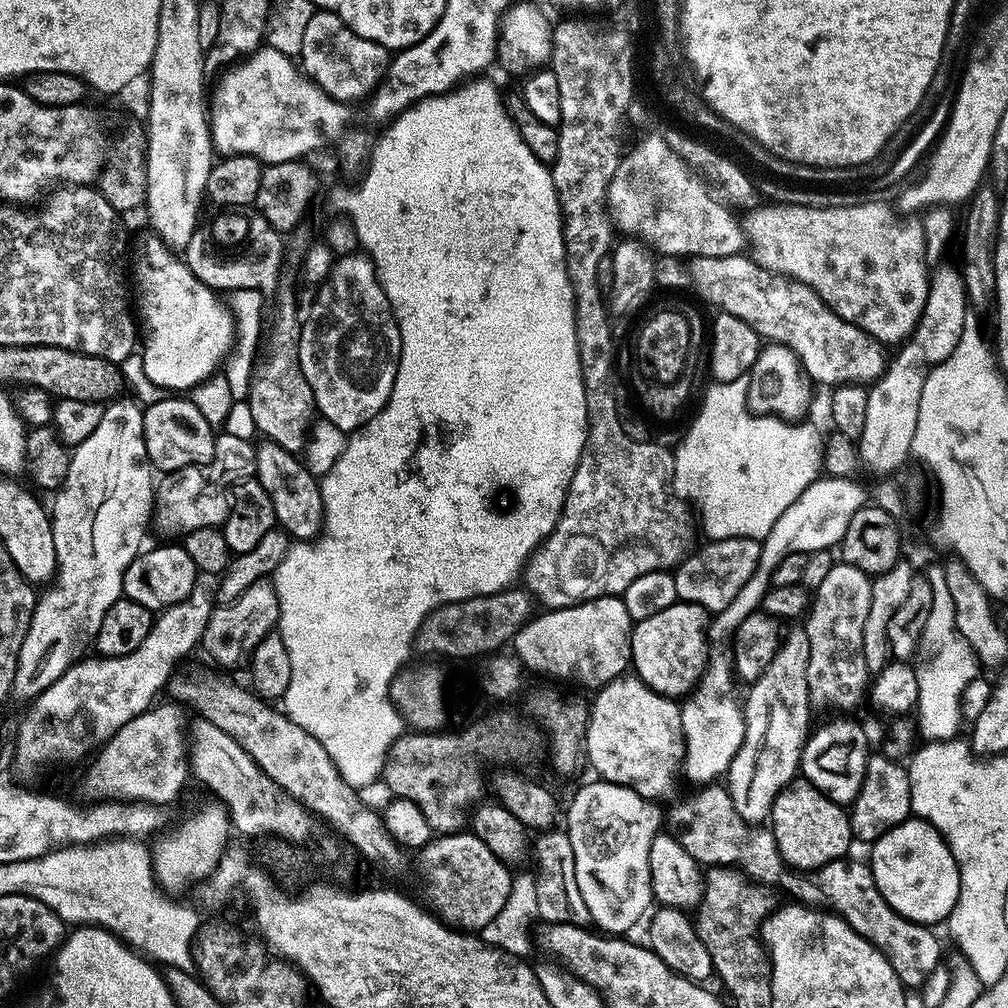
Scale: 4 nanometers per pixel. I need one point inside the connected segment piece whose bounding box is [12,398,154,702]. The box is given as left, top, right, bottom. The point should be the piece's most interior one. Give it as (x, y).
(99, 515)

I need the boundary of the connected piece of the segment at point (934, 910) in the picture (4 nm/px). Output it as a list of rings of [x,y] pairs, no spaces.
[[[909,818],[874,843],[870,863],[879,893],[896,913],[925,926],[943,923],[958,902],[960,875],[950,846],[931,823]]]

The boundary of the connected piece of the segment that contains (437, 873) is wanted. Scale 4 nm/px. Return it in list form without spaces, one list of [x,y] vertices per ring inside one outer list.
[[[468,830],[440,834],[422,852],[423,855],[428,855],[420,864],[420,884],[424,887],[423,903],[433,916],[469,934],[479,933],[488,922],[498,918],[499,911],[510,896],[514,876],[509,865],[491,853],[490,847],[479,837]]]

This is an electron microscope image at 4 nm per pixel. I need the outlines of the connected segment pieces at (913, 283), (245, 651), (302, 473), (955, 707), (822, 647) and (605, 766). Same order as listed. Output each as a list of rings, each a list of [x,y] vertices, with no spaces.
[[[868,200],[865,204],[836,204],[833,208],[811,208],[808,204],[764,204],[761,203],[759,206],[751,209],[747,213],[748,217],[743,217],[742,227],[744,229],[744,239],[746,241],[747,251],[750,253],[750,256],[753,260],[756,261],[761,267],[767,270],[770,273],[775,274],[780,278],[787,278],[789,280],[794,280],[798,283],[805,284],[806,286],[813,288],[820,296],[822,302],[826,304],[830,308],[830,310],[836,312],[841,316],[842,319],[845,319],[846,322],[856,324],[858,327],[862,329],[862,331],[868,332],[870,335],[874,337],[874,339],[879,340],[880,343],[884,346],[893,346],[899,345],[901,342],[908,339],[909,336],[912,335],[914,329],[916,329],[916,323],[918,322],[918,318],[922,314],[922,310],[926,306],[926,294],[928,293],[928,282],[930,279],[930,261],[928,259],[928,241],[924,238],[924,226],[923,223],[919,219],[916,220],[912,216],[899,216],[898,213],[895,212],[894,209],[891,208],[888,204],[883,204],[880,200]]]
[[[271,579],[259,580],[254,582],[254,586],[250,586],[250,590],[246,590],[246,594],[242,594],[242,598],[213,607],[200,644],[205,654],[213,660],[213,665],[227,670],[226,668],[232,668],[243,660],[245,663],[258,642],[262,642],[262,638],[266,638],[277,627],[279,619],[280,607],[275,586]]]
[[[264,438],[256,444],[255,468],[255,479],[270,495],[279,527],[296,540],[318,536],[323,527],[324,514],[320,485],[317,477],[309,472],[303,461],[280,444]]]
[[[945,590],[939,593],[938,612],[928,618],[928,628],[920,636],[918,646],[921,653],[932,655],[922,666],[917,667],[916,713],[920,718],[917,718],[916,724],[919,733],[923,733],[929,741],[953,739],[959,724],[962,724],[961,694],[970,682],[979,679],[982,665],[968,640],[958,630],[954,601],[952,595]]]
[[[843,562],[833,563],[830,574],[814,589],[802,627],[810,642],[806,682],[808,703],[813,709],[833,708],[836,714],[852,714],[865,702],[870,673],[862,654],[862,626],[870,614],[873,577]]]
[[[625,674],[611,680],[595,693],[588,713],[588,729],[584,734],[586,760],[592,763],[595,774],[601,781],[625,784],[647,800],[659,801],[672,788],[676,771],[685,763],[681,705],[671,696],[663,696],[646,686],[635,674]]]

